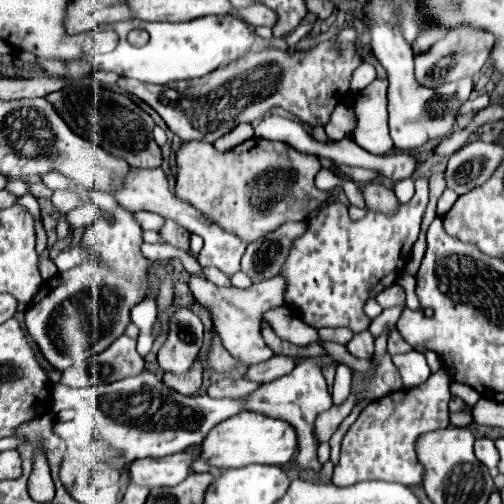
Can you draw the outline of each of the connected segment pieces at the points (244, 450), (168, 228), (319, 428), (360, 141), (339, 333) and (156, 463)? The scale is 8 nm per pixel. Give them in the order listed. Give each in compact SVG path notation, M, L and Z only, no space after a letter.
M238 412L208 432L208 436L200 442L200 458L220 470L250 464L286 464L292 460L296 448L296 430L288 422L258 412Z
M166 220L160 234L168 244L172 244L184 252L190 250L190 232L186 228L180 228L180 224L176 224L174 220Z
M350 396L342 406L330 408L328 412L320 412L320 416L316 418L316 436L320 436L320 442L328 442L330 436L336 432L338 424L352 412L354 408L354 396Z
M376 78L368 88L364 88L354 102L356 128L354 142L372 154L386 154L394 144L388 132L388 110L386 110L386 90L388 80Z
M320 328L318 336L324 342L338 342L338 344L348 344L348 340L352 338L348 328Z
M198 446L192 452L180 452L156 460L154 458L136 460L128 468L128 476L130 482L136 486L146 486L146 488L176 486L190 474L194 458L198 458Z

